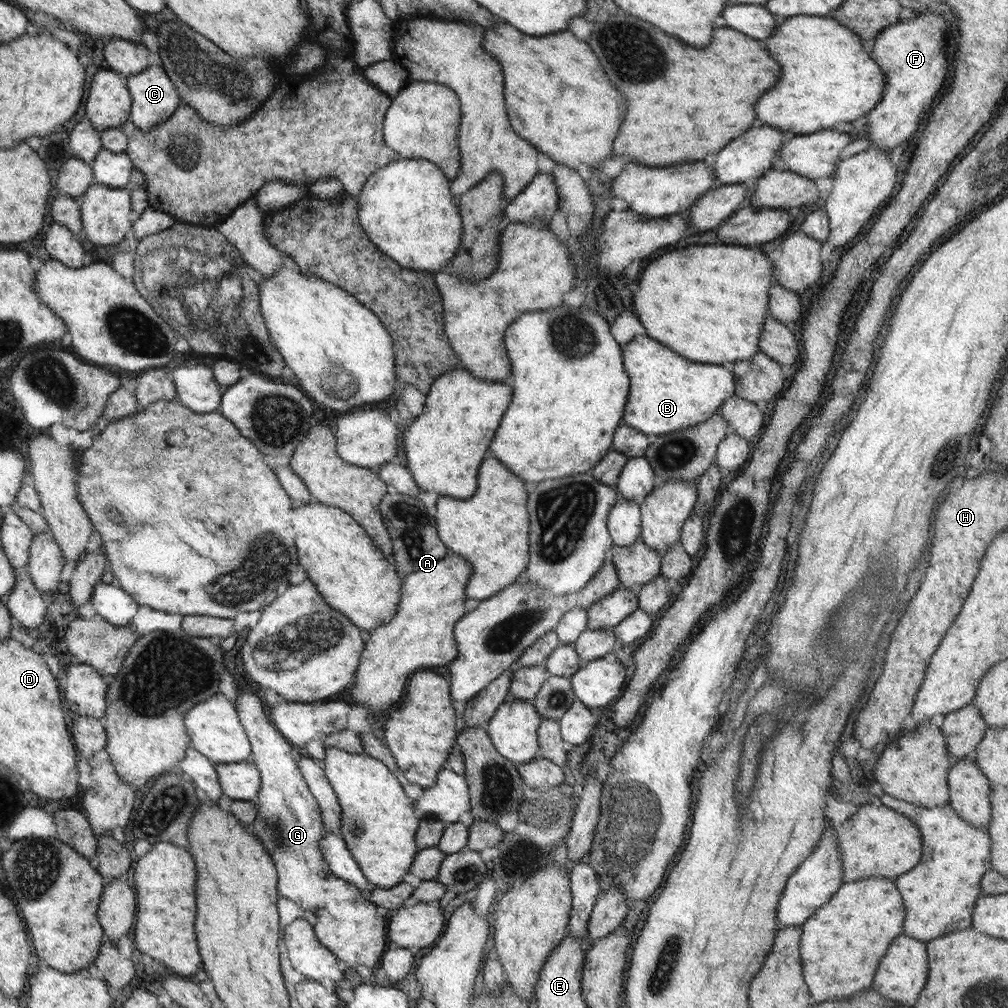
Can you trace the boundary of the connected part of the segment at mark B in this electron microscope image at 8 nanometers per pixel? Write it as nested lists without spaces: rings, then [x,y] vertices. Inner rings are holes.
[[[636,335],[621,349],[629,378],[624,422],[642,434],[666,434],[696,426],[708,420],[725,400],[735,395],[734,373],[721,365],[693,362],[648,336]]]

